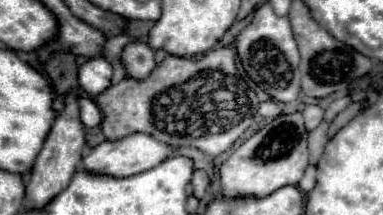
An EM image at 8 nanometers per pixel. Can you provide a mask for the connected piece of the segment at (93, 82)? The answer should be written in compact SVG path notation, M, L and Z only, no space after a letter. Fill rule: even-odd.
M102 57L90 59L88 63L84 63L84 65L80 67L78 79L80 79L80 87L82 87L90 97L98 97L104 89L110 87L112 65L110 65L106 59L102 59Z

